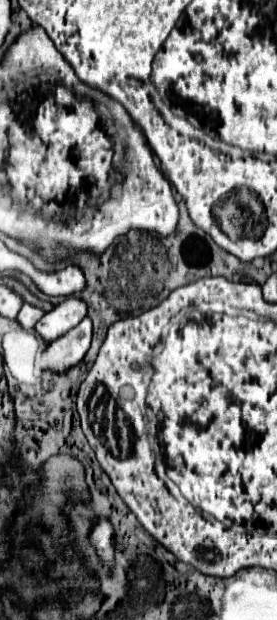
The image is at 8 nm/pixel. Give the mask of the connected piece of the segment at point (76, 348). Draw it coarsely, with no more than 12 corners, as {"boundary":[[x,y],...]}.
{"boundary":[[92,321],[48,345],[40,367],[66,371],[86,355]]}

